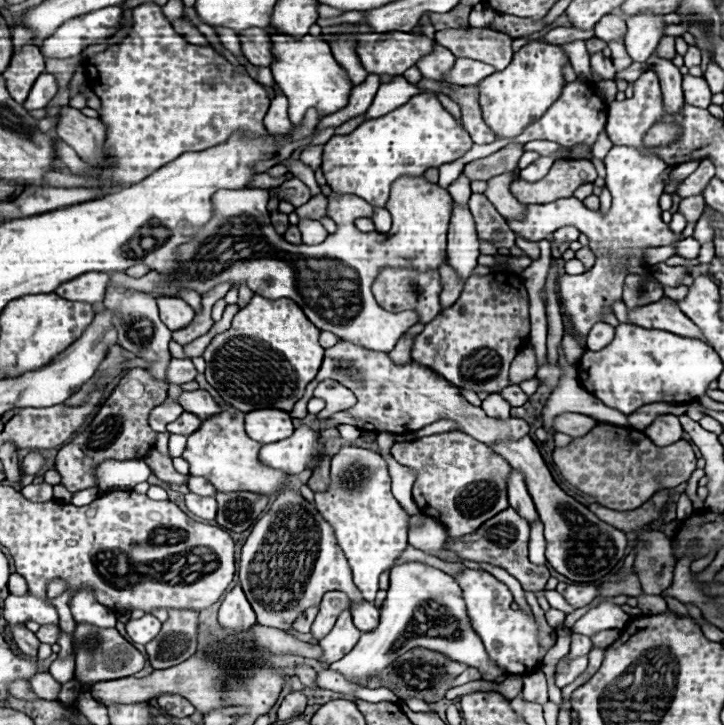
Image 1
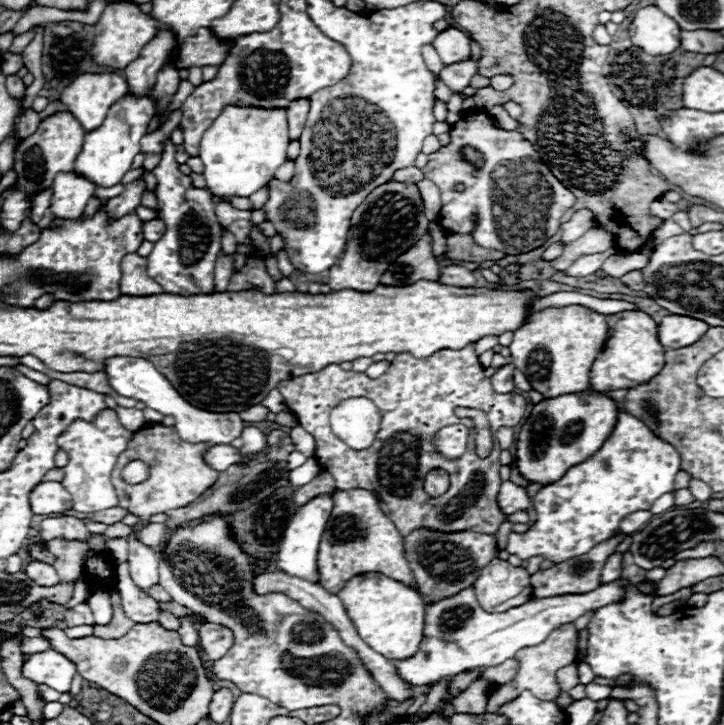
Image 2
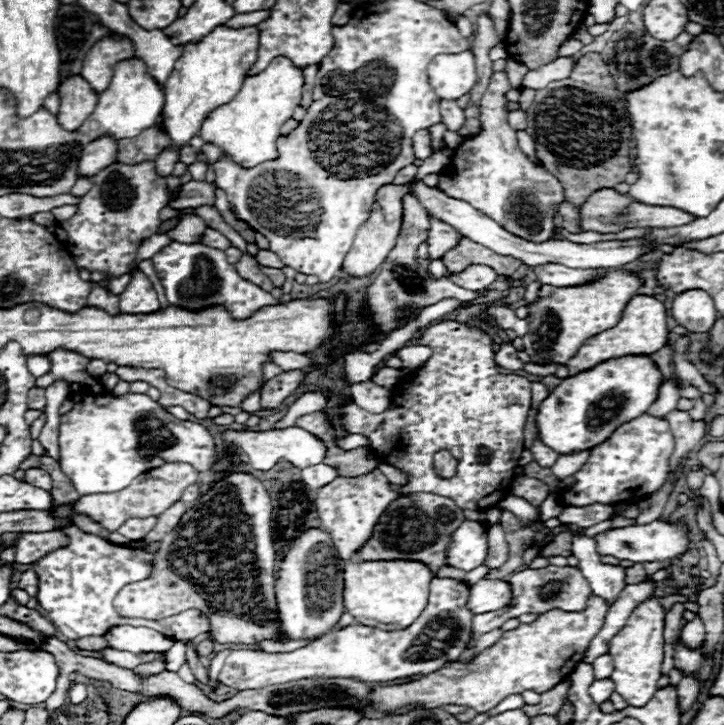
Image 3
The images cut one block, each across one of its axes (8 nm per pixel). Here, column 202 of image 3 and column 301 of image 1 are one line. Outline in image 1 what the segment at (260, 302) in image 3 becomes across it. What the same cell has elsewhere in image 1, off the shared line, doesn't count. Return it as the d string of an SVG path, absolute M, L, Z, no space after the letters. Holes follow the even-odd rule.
M400 178L392 186L392 196L386 204L386 210L392 214L392 230L388 234L376 234L376 232L360 232L354 226L356 218L368 217L373 214L374 207L358 198L358 196L340 196L332 194L328 196L327 214L336 224L338 232L330 234L322 244L316 246L294 246L280 238L272 224L268 222L268 192L260 188L244 188L244 190L220 190L214 194L214 216L212 220L200 230L200 234L184 244L178 252L180 264L180 280L184 288L192 288L198 294L208 292L220 282L232 282L234 288L238 288L242 282L248 282L250 290L254 294L260 294L268 300L278 298L290 298L294 300L308 320L320 328L334 332L338 338L376 350L376 352L390 352L398 338L412 328L418 322L416 312L386 312L372 296L372 284L378 278L378 272L382 268L412 268L416 272L430 272L438 270L442 264L446 264L446 232L452 215L452 198L448 191L438 188L436 184L424 188L424 178Z

